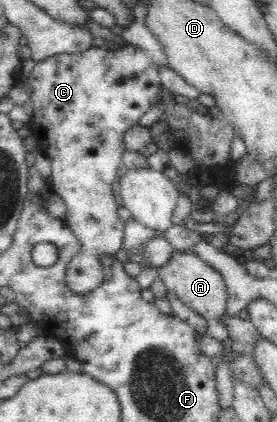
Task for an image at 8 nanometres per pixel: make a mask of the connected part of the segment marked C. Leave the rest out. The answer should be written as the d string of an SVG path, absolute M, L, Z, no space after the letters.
M129 44L121 45L119 50L92 46L78 54L54 54L38 61L29 74L33 104L29 130L37 138L38 149L50 160L51 175L47 181L53 192L64 200L67 208L65 224L81 245L81 252L66 265L65 283L74 293L85 294L99 288L104 282L101 256L114 257L122 250L125 222L116 213L119 206L112 193L112 182L116 180L116 172L127 150L123 143L124 132L139 124L144 113L158 103L161 88L158 69L145 50Z

